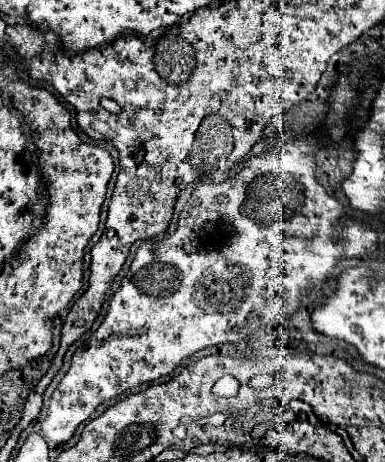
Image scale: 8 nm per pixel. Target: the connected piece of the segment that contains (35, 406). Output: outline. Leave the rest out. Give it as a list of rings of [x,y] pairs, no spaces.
[[[31,391],[31,393],[29,393],[29,399],[27,399],[27,403],[25,403],[25,413],[23,413],[21,421],[17,423],[17,427],[19,427],[19,429],[25,429],[31,421],[35,421],[35,419],[37,419],[39,409],[41,409],[41,403],[43,403],[41,393]]]

